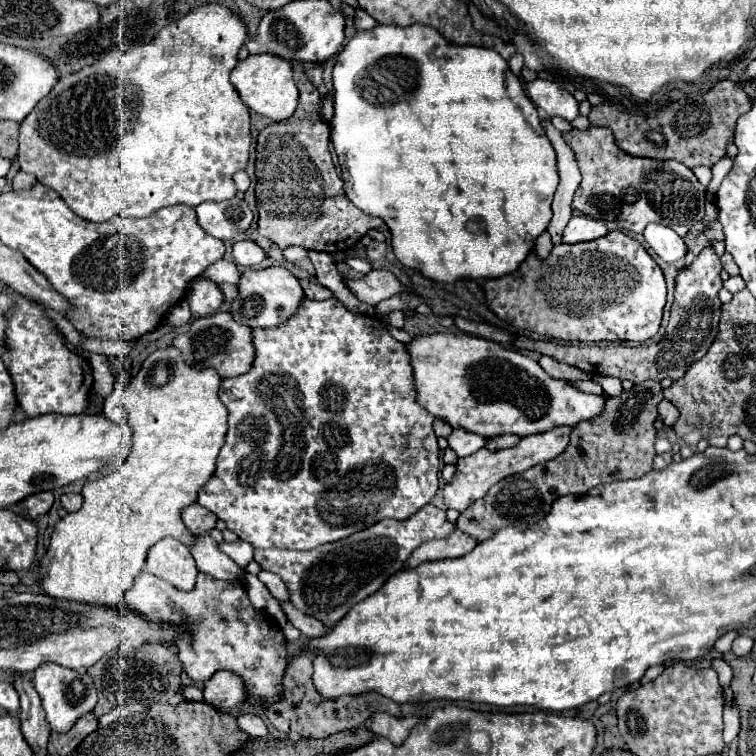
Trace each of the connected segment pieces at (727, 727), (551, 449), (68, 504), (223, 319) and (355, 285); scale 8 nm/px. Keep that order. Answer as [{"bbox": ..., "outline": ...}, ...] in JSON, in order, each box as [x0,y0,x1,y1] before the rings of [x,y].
[{"bbox":[724,704,740,744],"outline":[[[728,704],[724,708],[724,742],[730,744],[732,740],[736,740],[738,736],[738,726],[740,726],[740,716],[738,716],[738,708],[734,704]]]},{"bbox":[444,426,572,512],"outline":[[[558,426],[558,428],[552,428],[548,432],[542,432],[542,434],[534,434],[534,436],[524,436],[518,446],[514,448],[502,448],[502,450],[488,450],[488,448],[480,448],[478,452],[466,456],[466,458],[460,458],[458,464],[456,464],[456,474],[454,478],[444,486],[444,504],[446,508],[454,508],[458,512],[466,510],[468,504],[472,504],[474,500],[478,498],[484,498],[486,492],[500,480],[504,480],[506,476],[512,476],[512,474],[520,474],[536,464],[544,464],[556,456],[560,456],[560,452],[564,452],[564,446],[568,444],[570,440],[570,432],[572,428],[568,426]]]},{"bbox":[62,494,84,512],"outline":[[[64,494],[62,496],[62,506],[68,510],[68,512],[78,512],[84,504],[84,498],[82,494]]]},{"bbox":[172,312,252,378],"outline":[[[216,312],[212,316],[196,318],[188,330],[178,334],[172,342],[174,348],[178,348],[184,356],[184,362],[192,368],[204,370],[204,368],[214,368],[220,378],[234,378],[244,372],[248,372],[248,366],[252,366],[252,340],[250,340],[250,328],[244,328],[242,324],[236,324],[232,320],[230,312]]]},{"bbox":[346,270,414,306],"outline":[[[372,270],[360,280],[348,280],[346,286],[350,292],[366,304],[376,306],[382,300],[388,300],[396,294],[414,294],[414,290],[404,288],[398,278],[388,270]]]}]

